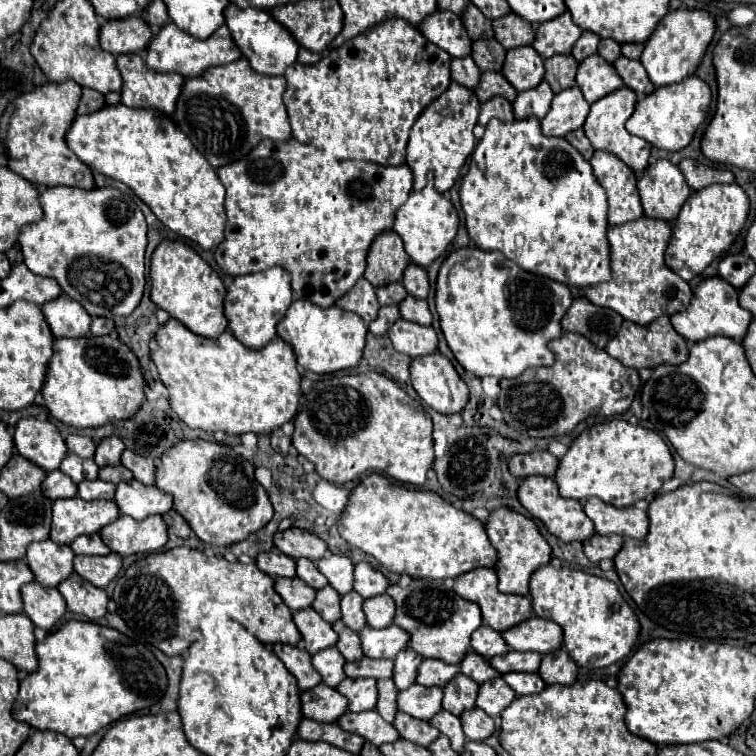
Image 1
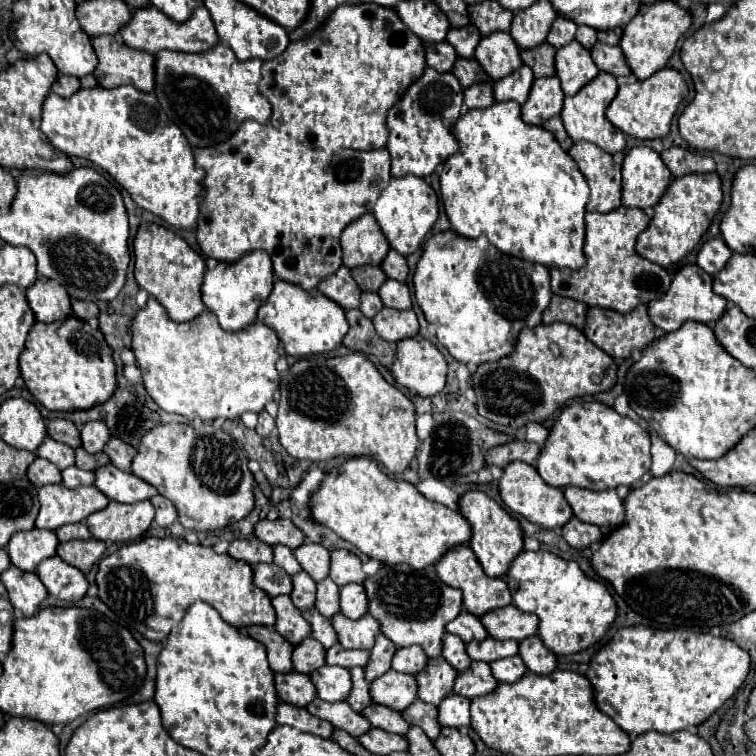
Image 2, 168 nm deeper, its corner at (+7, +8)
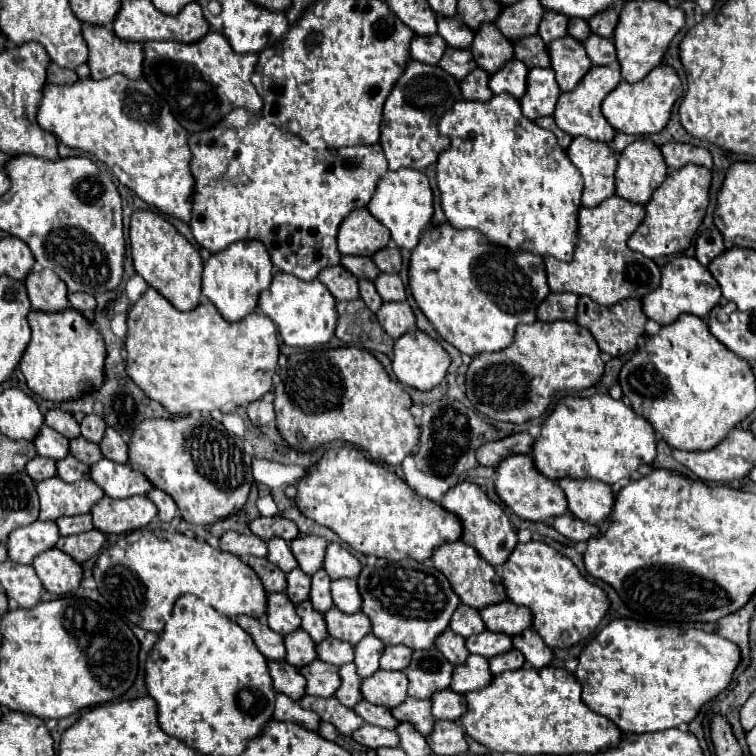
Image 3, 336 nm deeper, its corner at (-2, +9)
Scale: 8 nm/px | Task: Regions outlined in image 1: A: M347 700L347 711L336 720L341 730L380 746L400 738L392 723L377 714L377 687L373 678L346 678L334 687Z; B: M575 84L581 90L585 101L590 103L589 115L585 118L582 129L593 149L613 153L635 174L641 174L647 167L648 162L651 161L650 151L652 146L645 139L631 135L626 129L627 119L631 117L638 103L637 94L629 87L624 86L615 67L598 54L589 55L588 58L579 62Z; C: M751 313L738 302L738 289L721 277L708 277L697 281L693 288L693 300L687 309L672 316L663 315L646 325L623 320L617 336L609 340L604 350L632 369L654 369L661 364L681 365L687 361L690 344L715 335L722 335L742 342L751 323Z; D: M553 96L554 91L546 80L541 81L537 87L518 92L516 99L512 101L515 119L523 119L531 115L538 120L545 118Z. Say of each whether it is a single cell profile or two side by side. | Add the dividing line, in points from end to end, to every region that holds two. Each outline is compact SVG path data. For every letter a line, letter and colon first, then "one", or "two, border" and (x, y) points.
A: two, border (374, 710), (360, 711), (347, 711)
B: two, border (624, 86), (608, 92), (590, 104)
C: two, border (670, 316), (669, 321), (672, 327), (689, 344)
D: one

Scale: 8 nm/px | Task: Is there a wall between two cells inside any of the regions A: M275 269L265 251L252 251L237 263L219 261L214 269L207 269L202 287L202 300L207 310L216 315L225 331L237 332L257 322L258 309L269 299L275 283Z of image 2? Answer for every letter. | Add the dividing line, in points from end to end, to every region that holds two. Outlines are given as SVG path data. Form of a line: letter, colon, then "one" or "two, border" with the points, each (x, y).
A: one

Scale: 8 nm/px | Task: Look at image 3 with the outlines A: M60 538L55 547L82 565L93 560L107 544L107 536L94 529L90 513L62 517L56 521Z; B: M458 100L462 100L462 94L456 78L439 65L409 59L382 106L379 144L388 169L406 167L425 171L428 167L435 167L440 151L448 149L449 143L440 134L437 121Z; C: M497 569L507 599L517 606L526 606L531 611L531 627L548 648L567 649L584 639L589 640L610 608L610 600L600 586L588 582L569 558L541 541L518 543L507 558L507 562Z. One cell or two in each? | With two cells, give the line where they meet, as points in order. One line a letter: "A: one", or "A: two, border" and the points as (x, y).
A: two, border (94, 529), (77, 533), (60, 536)
B: one
C: one

